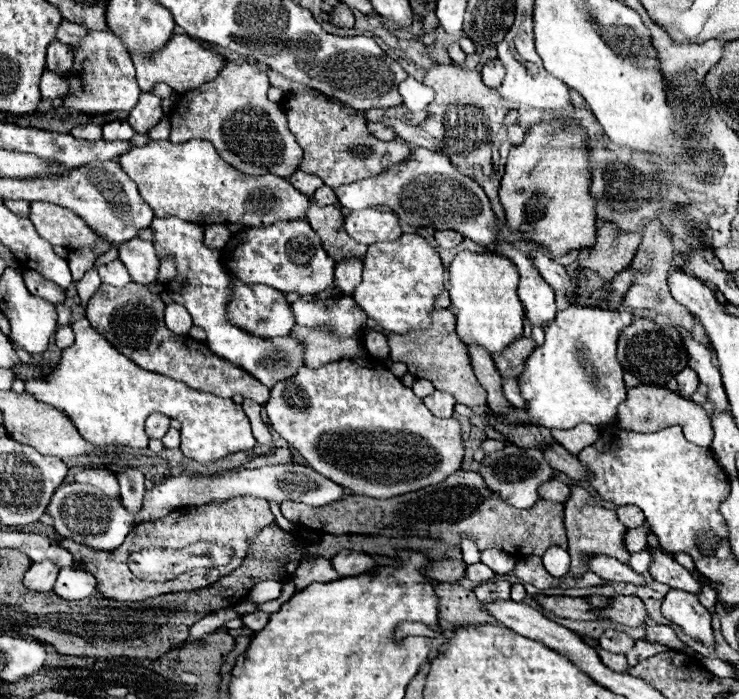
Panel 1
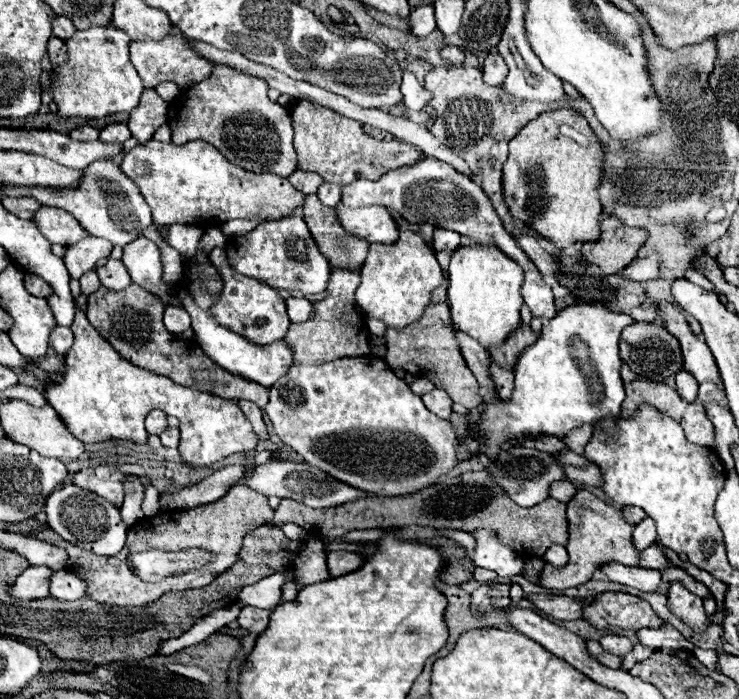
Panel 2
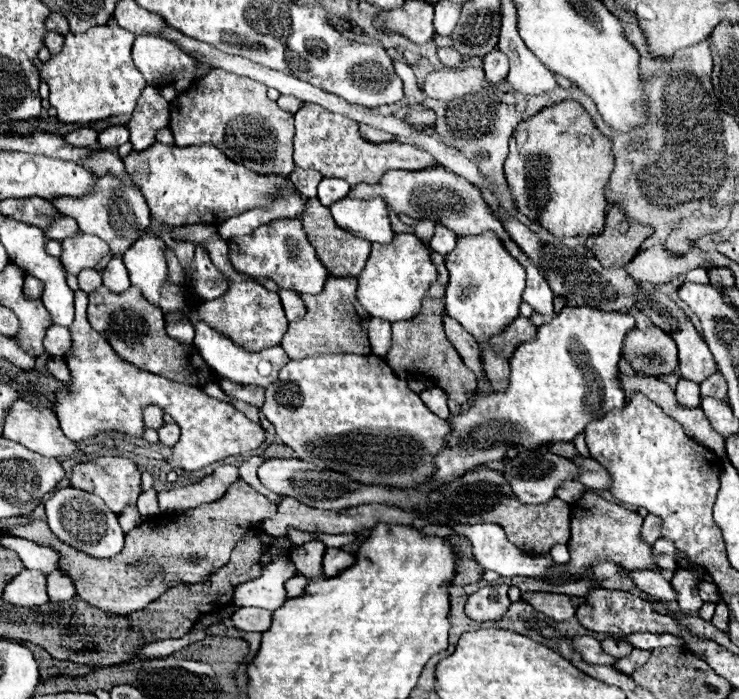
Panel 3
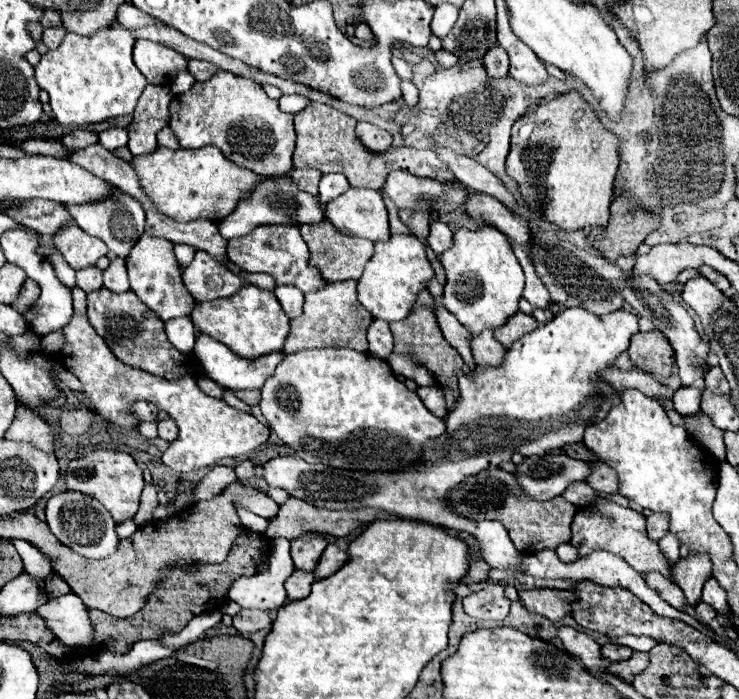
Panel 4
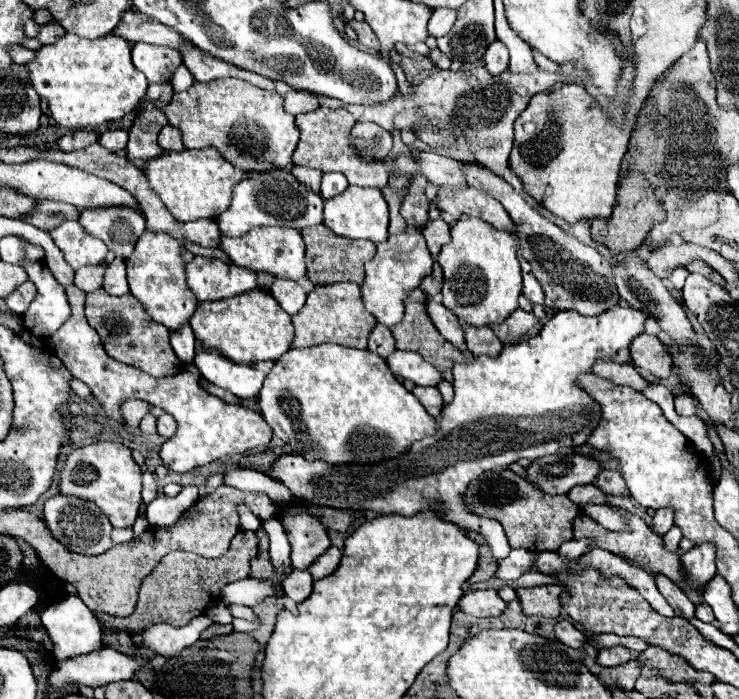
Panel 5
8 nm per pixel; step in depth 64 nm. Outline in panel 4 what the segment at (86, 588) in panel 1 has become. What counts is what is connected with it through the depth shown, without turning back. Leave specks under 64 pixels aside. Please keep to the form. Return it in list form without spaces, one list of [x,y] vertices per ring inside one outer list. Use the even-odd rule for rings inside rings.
[[[54,572],[46,578],[46,590],[50,596],[64,596],[64,594],[72,592],[70,586],[60,580],[60,576],[54,576]]]

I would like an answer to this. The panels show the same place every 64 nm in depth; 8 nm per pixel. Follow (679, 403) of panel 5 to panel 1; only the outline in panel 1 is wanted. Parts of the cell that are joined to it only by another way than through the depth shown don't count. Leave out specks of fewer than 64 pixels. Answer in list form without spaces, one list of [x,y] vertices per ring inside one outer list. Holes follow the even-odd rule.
[[[684,368],[678,376],[676,376],[676,380],[678,380],[678,392],[684,396],[684,398],[690,398],[694,392],[696,392],[696,388],[698,388],[698,376],[690,370],[690,368]]]

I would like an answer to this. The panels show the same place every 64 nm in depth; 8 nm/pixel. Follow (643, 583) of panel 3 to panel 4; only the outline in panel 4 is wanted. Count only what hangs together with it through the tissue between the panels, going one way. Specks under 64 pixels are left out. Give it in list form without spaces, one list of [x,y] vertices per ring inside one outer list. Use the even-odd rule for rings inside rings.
[[[646,572],[644,578],[648,580],[648,584],[652,584],[652,588],[656,588],[656,592],[660,592],[660,596],[676,610],[680,612],[686,612],[692,608],[690,604],[686,604],[686,598],[684,598],[684,592],[668,578],[664,578],[660,572]]]

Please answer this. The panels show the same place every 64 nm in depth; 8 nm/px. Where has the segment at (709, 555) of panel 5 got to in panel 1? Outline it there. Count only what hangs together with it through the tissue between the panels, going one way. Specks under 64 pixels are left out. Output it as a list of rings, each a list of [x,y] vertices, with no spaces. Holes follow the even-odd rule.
[[[670,588],[670,592],[666,594],[664,602],[662,602],[662,614],[676,622],[678,626],[682,626],[682,630],[704,642],[704,644],[712,644],[714,636],[712,636],[712,614],[698,602],[698,596],[692,592],[684,592],[678,588]]]

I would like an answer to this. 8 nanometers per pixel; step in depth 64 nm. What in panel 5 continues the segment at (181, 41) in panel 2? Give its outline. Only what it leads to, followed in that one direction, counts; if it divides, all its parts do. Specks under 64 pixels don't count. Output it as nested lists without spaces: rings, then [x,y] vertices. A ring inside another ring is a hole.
[[[138,42],[132,46],[130,54],[132,54],[132,64],[136,66],[136,70],[144,72],[150,84],[170,80],[174,70],[182,64],[180,52],[168,46]]]

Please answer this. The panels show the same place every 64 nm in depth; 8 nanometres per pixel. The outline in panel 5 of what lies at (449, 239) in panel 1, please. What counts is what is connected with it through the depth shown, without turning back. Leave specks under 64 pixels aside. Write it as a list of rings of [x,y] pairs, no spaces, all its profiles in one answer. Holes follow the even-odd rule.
[[[434,220],[434,222],[426,222],[426,226],[422,228],[422,234],[428,242],[428,250],[436,256],[440,252],[440,248],[448,242],[448,224],[444,220]]]

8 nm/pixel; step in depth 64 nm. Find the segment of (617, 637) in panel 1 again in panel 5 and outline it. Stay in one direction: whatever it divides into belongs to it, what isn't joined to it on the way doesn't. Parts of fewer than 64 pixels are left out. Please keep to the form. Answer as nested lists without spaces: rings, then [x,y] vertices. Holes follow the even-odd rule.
[[[614,646],[614,648],[602,648],[598,650],[598,658],[596,662],[602,668],[612,668],[612,666],[620,666],[632,660],[632,652],[624,646]]]

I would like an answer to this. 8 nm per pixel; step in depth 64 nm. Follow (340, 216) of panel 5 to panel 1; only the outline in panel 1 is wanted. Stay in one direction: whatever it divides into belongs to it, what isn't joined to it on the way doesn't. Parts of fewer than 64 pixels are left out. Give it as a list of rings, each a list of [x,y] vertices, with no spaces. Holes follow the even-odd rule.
[[[376,208],[346,214],[344,228],[356,242],[368,246],[374,242],[392,242],[402,236],[398,218],[392,212],[380,212]]]

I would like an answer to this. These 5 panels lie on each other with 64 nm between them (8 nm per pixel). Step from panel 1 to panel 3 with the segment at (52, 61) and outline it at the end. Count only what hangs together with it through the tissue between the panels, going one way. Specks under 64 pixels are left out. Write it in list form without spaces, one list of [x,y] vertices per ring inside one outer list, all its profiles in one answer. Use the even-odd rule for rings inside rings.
[[[48,30],[46,36],[44,36],[44,44],[46,44],[46,48],[48,48],[52,54],[56,54],[56,52],[62,48],[62,44],[64,44],[64,36],[58,34],[58,32]]]

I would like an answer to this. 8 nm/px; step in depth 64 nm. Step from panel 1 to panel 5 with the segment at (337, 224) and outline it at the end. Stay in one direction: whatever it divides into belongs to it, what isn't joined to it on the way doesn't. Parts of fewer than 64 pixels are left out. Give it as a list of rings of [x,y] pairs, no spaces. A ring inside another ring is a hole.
[[[312,226],[302,230],[302,238],[306,242],[306,278],[316,286],[328,286],[336,282],[364,282],[364,264],[374,258],[376,246],[368,240],[344,240],[328,228]]]

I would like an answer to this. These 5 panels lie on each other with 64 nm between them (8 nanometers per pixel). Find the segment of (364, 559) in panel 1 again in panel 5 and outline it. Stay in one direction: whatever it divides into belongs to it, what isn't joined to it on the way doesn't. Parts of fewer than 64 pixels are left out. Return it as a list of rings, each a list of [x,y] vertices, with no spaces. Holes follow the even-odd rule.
[[[330,546],[330,548],[328,548],[328,552],[324,552],[318,560],[314,560],[314,562],[312,562],[312,566],[308,566],[308,572],[312,574],[312,578],[314,578],[314,580],[326,578],[326,576],[330,576],[330,574],[338,568],[340,558],[342,558],[342,550],[338,550],[338,548],[334,548],[334,546]]]

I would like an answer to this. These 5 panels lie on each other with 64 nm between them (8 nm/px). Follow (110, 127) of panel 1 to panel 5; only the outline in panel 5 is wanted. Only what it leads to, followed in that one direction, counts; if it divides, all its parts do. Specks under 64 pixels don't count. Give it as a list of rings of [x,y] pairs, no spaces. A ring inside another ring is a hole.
[[[110,130],[110,132],[104,132],[100,136],[100,144],[112,152],[120,152],[126,148],[126,142],[128,142],[128,132],[126,130]]]

